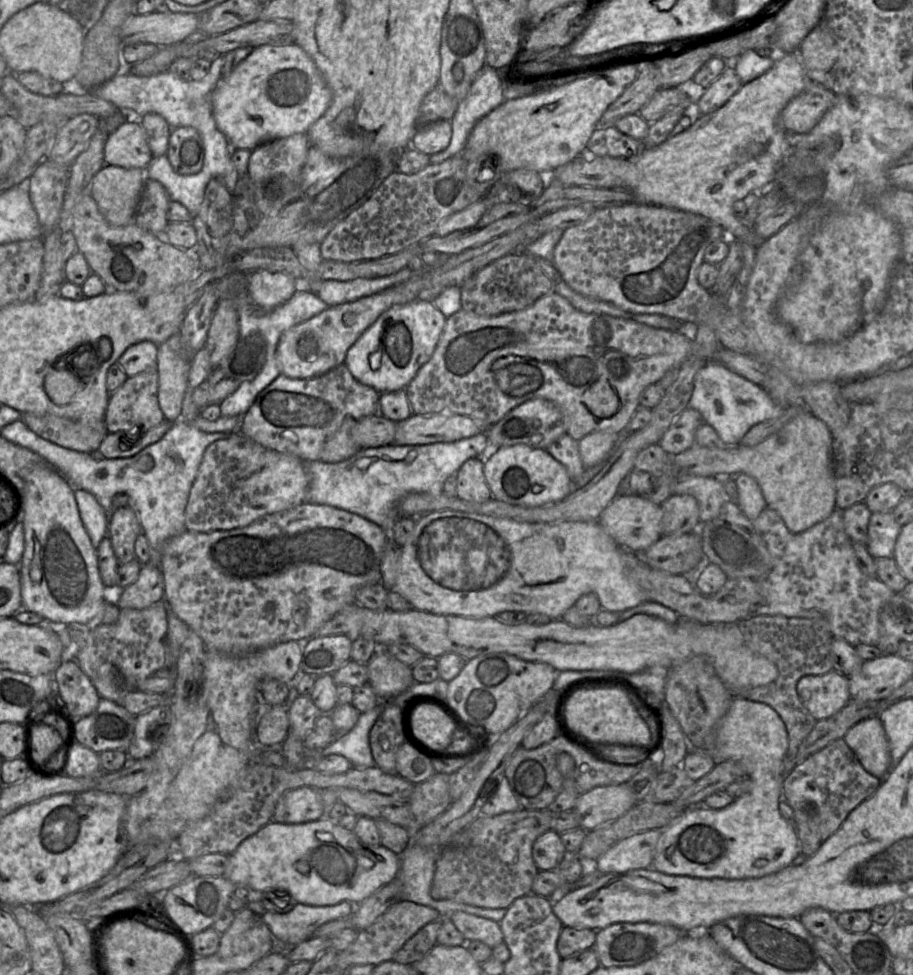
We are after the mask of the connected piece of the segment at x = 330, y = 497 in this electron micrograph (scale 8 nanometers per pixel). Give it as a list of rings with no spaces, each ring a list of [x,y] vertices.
[[[486,432],[478,433],[474,436],[463,438],[458,441],[454,442],[448,442],[448,443],[432,443],[432,444],[425,444],[425,445],[397,445],[397,444],[390,444],[385,446],[380,446],[376,448],[367,448],[367,449],[360,449],[355,455],[352,457],[338,462],[338,463],[326,463],[321,460],[310,460],[310,461],[304,461],[304,465],[306,468],[306,472],[309,477],[309,486],[307,490],[307,500],[305,502],[312,502],[315,504],[324,504],[324,505],[330,505],[334,506],[336,508],[340,508],[355,514],[358,514],[374,523],[379,525],[381,528],[383,528],[386,532],[391,533],[391,531],[394,528],[395,523],[399,518],[399,512],[398,512],[398,504],[401,501],[402,498],[407,496],[411,493],[428,493],[433,496],[440,495],[443,493],[443,486],[445,480],[454,473],[457,473],[460,467],[463,465],[465,461],[472,457],[483,457],[484,463],[487,460],[485,458],[486,449],[489,447],[488,444],[488,438],[486,435]]]

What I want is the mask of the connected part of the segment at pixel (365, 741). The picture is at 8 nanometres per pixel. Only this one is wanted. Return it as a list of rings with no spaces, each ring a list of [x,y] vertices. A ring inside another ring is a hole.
[[[378,701],[378,705],[373,709],[360,713],[355,726],[347,734],[322,749],[321,755],[344,756],[352,763],[353,767],[357,768],[374,766],[369,733],[382,711],[382,706],[383,703]]]

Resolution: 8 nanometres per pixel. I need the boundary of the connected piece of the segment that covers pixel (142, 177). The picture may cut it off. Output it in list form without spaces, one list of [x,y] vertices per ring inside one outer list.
[[[106,164],[94,176],[90,194],[103,217],[114,226],[133,221],[146,181],[146,169]]]

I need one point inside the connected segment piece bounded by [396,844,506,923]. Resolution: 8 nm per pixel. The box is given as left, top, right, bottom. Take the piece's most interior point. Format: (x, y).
(417, 864)

